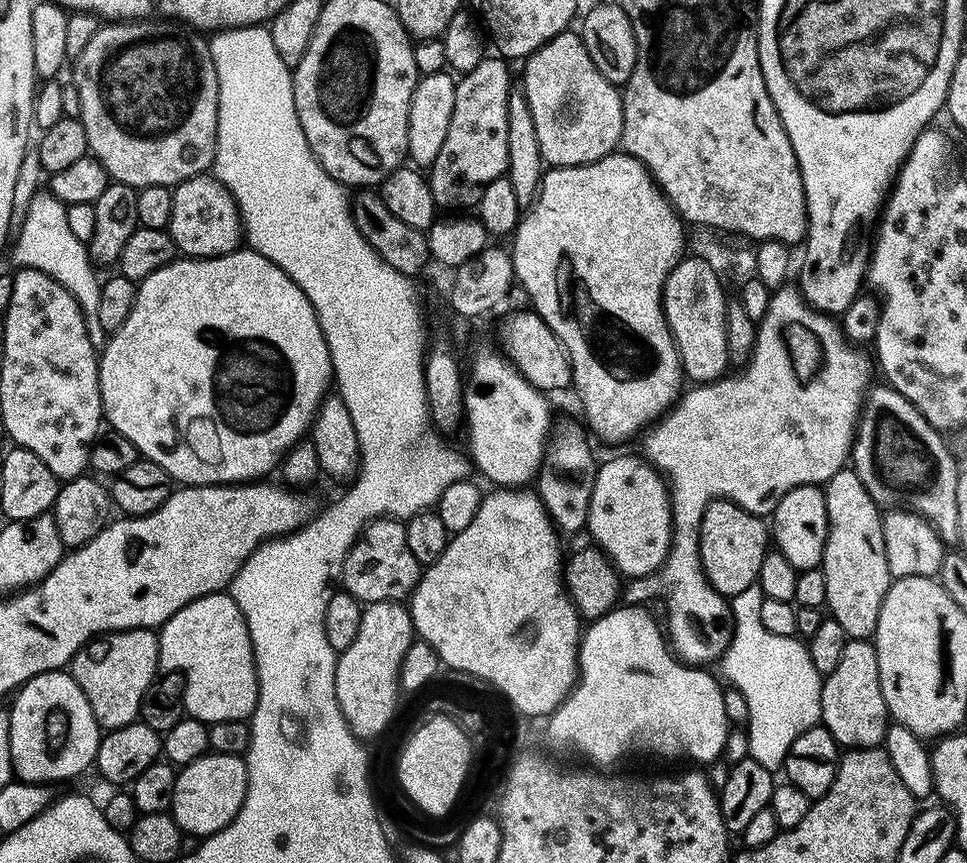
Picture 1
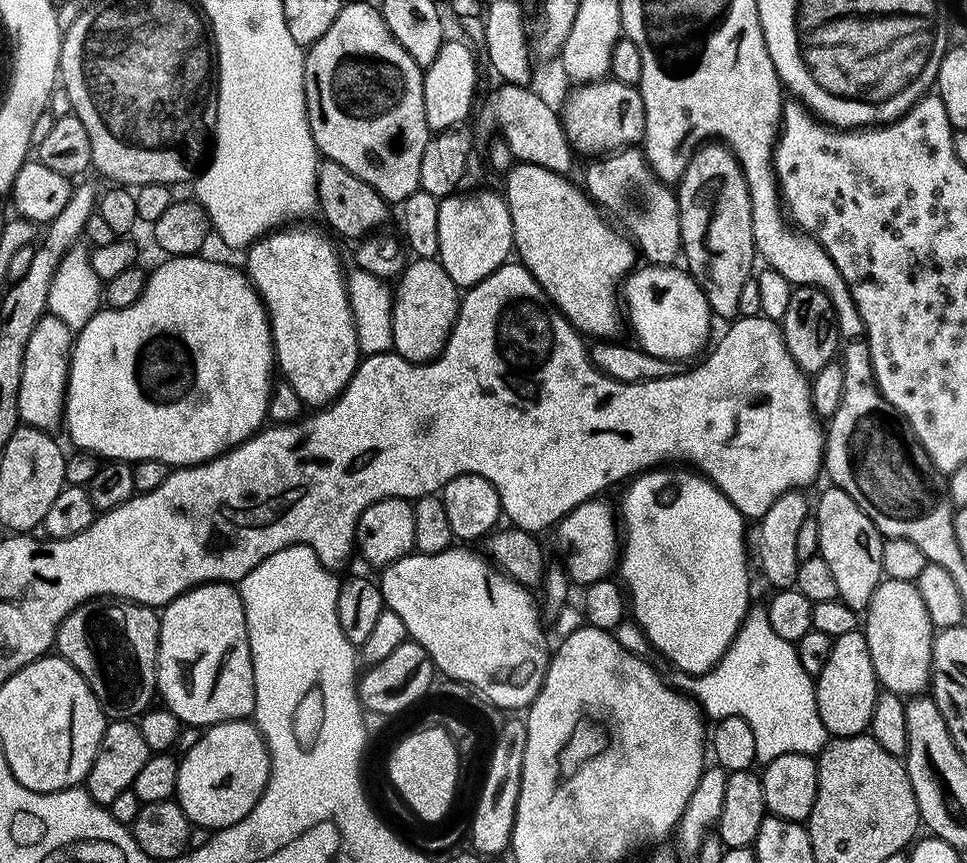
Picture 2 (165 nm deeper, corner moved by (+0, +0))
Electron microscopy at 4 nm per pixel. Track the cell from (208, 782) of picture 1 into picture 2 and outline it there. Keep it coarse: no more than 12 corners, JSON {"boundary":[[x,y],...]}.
{"boundary":[[248,718],[205,727],[174,799],[197,829],[242,822],[270,778]]}

